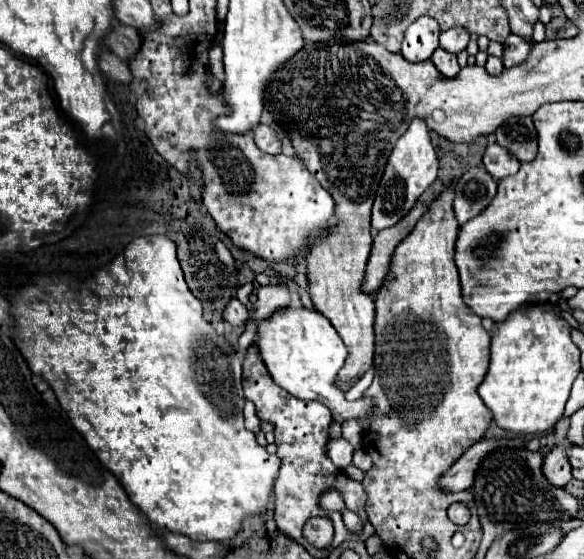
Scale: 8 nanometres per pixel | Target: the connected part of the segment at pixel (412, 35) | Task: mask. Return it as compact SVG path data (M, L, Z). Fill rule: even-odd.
M420 17L416 19L402 41L402 55L410 63L420 63L432 57L432 53L438 47L440 27L432 17Z

